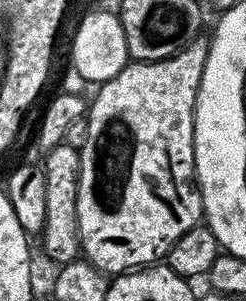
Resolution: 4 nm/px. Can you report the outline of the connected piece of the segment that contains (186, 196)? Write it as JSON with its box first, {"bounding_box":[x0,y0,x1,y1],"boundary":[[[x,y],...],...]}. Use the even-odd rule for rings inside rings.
{"bounding_box":[76,39,208,275],"boundary":[[[197,39],[191,41],[185,49],[180,49],[173,57],[167,57],[161,61],[138,61],[135,63],[129,63],[122,71],[118,71],[118,75],[114,75],[114,79],[103,82],[99,86],[100,89],[96,93],[96,98],[90,101],[87,106],[86,120],[88,126],[86,127],[86,135],[84,136],[84,142],[80,148],[80,175],[78,177],[78,203],[76,204],[76,211],[78,215],[78,231],[80,232],[80,243],[82,246],[82,253],[86,260],[94,268],[100,270],[105,275],[119,275],[121,273],[127,273],[129,271],[135,271],[141,267],[152,267],[157,264],[161,259],[167,258],[168,252],[174,247],[174,243],[178,243],[178,239],[182,235],[186,235],[186,231],[190,231],[190,227],[194,227],[198,224],[202,217],[202,202],[200,200],[200,190],[198,188],[198,182],[196,179],[196,156],[194,155],[194,123],[196,122],[196,96],[200,90],[200,80],[204,74],[204,64],[208,58],[208,41],[204,39]]]}

